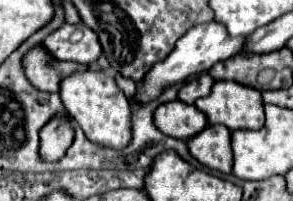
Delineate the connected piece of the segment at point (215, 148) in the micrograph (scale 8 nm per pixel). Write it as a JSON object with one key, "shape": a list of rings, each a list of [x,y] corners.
{"shape":[[[209,124],[203,132],[193,136],[189,142],[189,152],[207,168],[231,174],[233,154],[231,154],[231,130],[227,126]]]}

